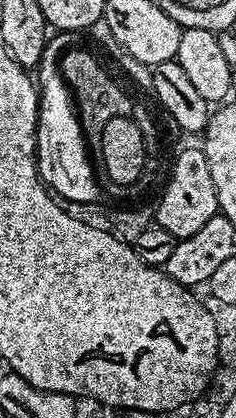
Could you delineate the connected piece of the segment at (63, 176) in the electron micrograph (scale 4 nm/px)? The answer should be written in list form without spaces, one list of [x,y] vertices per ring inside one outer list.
[[[59,31],[47,39],[45,52],[36,69],[36,87],[39,95],[35,155],[38,158],[39,176],[59,199],[94,204],[103,199],[102,188],[96,180],[86,148],[88,142],[82,132],[73,97],[62,78],[60,67],[63,52],[79,45],[80,39],[81,35],[77,32]]]

